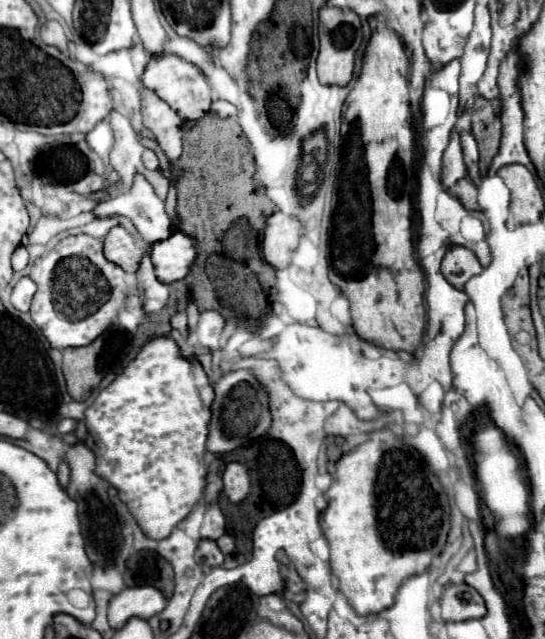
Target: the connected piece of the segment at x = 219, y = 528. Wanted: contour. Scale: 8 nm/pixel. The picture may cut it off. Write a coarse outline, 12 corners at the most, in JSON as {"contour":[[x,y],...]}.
{"contour":[[207,505],[201,539],[219,539],[225,517]]}

